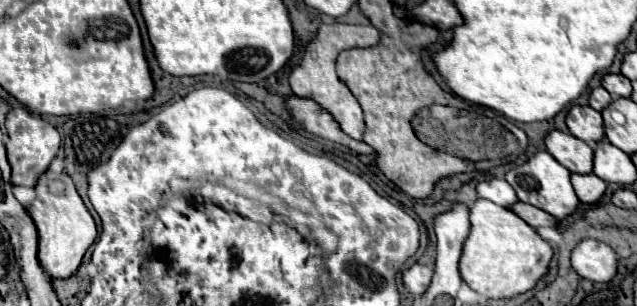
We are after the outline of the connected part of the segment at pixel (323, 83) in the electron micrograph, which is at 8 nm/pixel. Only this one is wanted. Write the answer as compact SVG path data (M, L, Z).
M321 24L317 30L317 36L305 46L303 60L297 64L297 68L289 74L289 86L297 96L307 96L317 100L325 110L333 114L333 118L339 122L341 130L349 134L355 140L361 140L365 122L359 102L353 98L353 94L347 90L347 86L337 78L335 74L335 58L339 52L353 48L353 46L373 46L379 40L379 32L371 26L351 26L351 24Z

